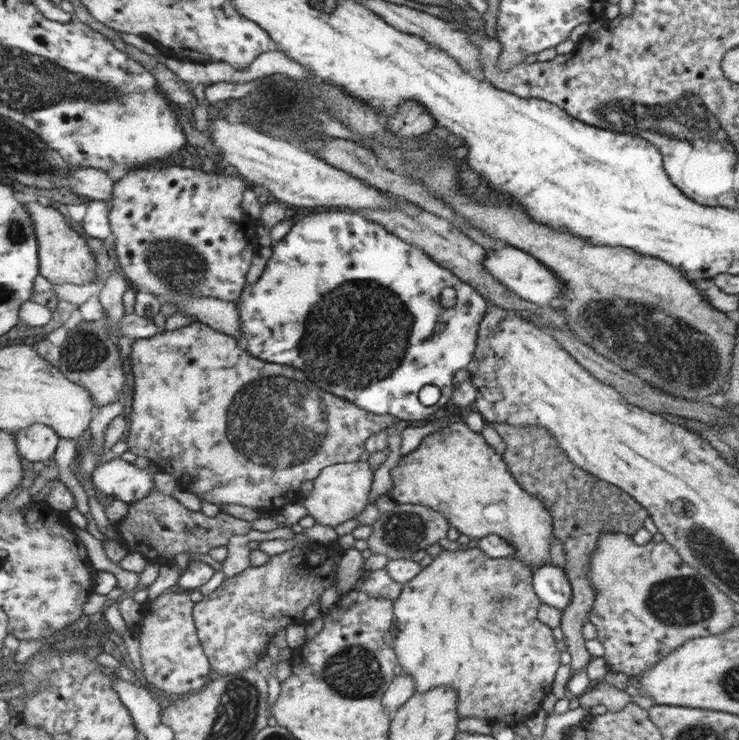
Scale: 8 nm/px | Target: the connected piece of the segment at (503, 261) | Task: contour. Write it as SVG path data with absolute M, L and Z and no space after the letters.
M501 246L499 249L485 251L483 258L485 272L496 278L516 296L537 305L549 305L562 302L562 282L535 258L515 247Z

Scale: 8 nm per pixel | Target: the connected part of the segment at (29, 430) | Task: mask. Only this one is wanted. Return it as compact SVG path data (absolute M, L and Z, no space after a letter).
M32 424L16 433L21 454L31 462L44 462L52 459L61 437L46 424Z

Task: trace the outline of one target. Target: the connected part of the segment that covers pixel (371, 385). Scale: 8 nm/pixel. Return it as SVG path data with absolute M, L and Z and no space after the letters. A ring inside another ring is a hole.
M327 211L308 214L295 221L285 233L282 241L272 245L271 248L273 250L272 257L268 260L261 277L256 283L245 288L240 300L235 302L243 321L244 346L254 357L275 364L293 366L293 368L305 372L305 376L309 376L309 380L313 380L312 385L317 386L317 389L333 393L337 397L343 397L344 400L351 401L352 404L376 415L391 415L398 419L403 418L403 420L419 420L419 418L427 418L427 414L435 412L437 408L441 408L449 400L449 394L451 394L451 390L454 390L453 384L451 384L453 372L463 370L465 364L469 364L475 358L477 327L486 311L483 298L471 288L469 283L461 282L460 277L455 273L441 268L420 248L407 244L400 237L387 232L380 224L355 212ZM446 286L453 288L456 296L455 304L448 308L441 307L438 303L439 292ZM441 322L444 324L443 330L433 333L435 324L441 324ZM425 384L433 384L439 388L441 396L433 406L423 406L418 402L417 392Z

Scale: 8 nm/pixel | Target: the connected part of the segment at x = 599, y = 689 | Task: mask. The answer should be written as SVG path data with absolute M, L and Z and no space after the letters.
M600 683L591 685L589 689L578 696L578 706L590 709L592 706L601 704L605 706L607 712L617 712L621 710L628 702L629 695L625 691Z

